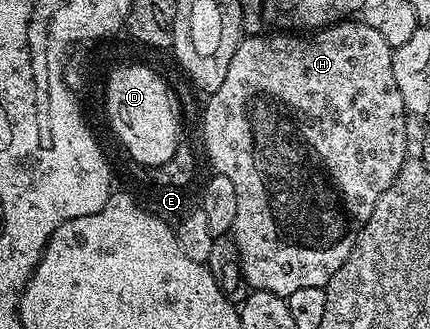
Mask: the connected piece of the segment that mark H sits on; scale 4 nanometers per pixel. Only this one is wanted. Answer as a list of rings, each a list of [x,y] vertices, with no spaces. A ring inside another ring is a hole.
[[[349,17],[339,23],[331,23],[329,27],[321,27],[311,33],[261,33],[250,35],[240,40],[238,49],[234,49],[234,57],[230,61],[230,69],[226,69],[226,78],[222,85],[207,96],[208,104],[204,107],[204,127],[202,134],[208,139],[208,147],[215,159],[215,168],[223,176],[229,176],[234,185],[234,193],[238,193],[238,217],[234,217],[234,225],[230,232],[240,250],[240,264],[244,280],[254,291],[265,291],[275,295],[287,296],[298,289],[328,286],[328,283],[342,269],[346,257],[350,257],[350,249],[354,249],[358,233],[374,213],[374,205],[386,189],[398,177],[408,151],[408,122],[410,116],[404,108],[402,93],[394,82],[393,48],[375,29],[370,29],[356,17]]]

